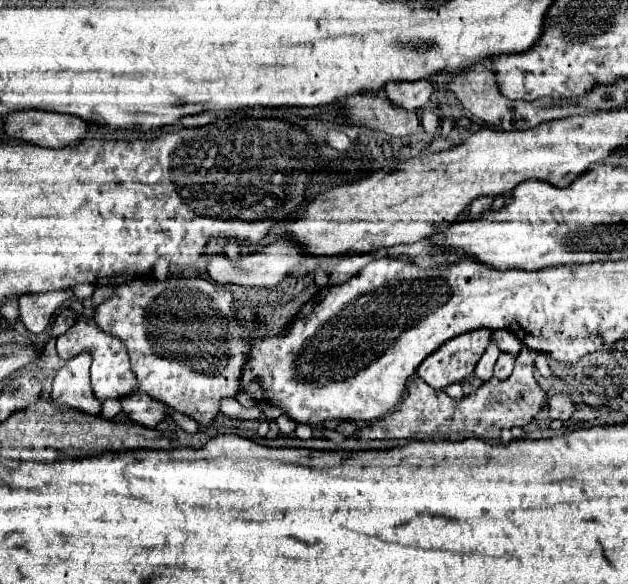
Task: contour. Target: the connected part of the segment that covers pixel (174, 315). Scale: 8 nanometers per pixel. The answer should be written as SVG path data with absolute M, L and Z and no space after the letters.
M168 278L166 282L160 282L160 280L132 280L132 282L126 282L126 284L120 284L114 294L100 304L100 308L96 310L94 314L94 320L98 322L98 326L104 330L104 332L110 332L114 336L118 336L120 340L126 342L128 350L130 350L130 362L132 362L132 370L138 378L138 388L150 396L154 396L156 400L168 404L170 408L174 408L176 412L180 414L186 414L190 418L194 418L198 424L202 426L208 426L210 422L214 422L222 412L220 412L220 400L224 398L234 398L238 388L240 388L240 370L244 368L244 362L248 358L248 346L246 342L250 340L248 332L242 328L242 324L236 320L236 306L234 306L234 296L232 292L228 292L224 286L220 284L214 284L214 282L208 282L208 280L202 280L202 278Z

